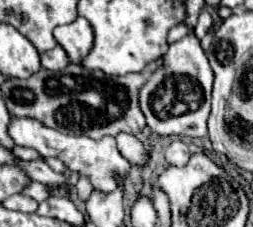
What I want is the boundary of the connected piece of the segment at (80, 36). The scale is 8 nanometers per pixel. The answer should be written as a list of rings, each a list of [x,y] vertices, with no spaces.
[[[80,16],[74,20],[74,24],[58,26],[54,30],[54,38],[66,50],[66,54],[68,54],[68,58],[70,58],[72,64],[80,64],[84,60],[84,56],[88,56],[88,52],[94,46],[92,28]]]

